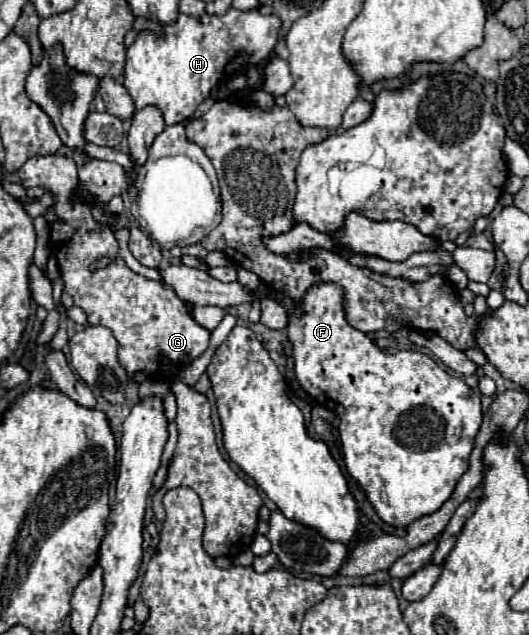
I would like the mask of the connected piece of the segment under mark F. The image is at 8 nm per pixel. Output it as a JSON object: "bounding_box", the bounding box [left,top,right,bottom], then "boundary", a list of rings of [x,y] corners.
{"bounding_box":[288,283,482,527],"boundary":[[[318,283],[314,285],[304,299],[298,303],[302,309],[302,315],[290,315],[288,321],[288,337],[292,341],[292,357],[294,357],[294,373],[298,383],[302,385],[302,389],[314,397],[320,405],[324,405],[326,409],[334,411],[340,417],[340,439],[342,439],[342,449],[344,449],[344,463],[348,473],[360,483],[360,487],[364,489],[364,493],[368,495],[370,503],[376,507],[376,513],[394,527],[408,527],[412,521],[430,515],[434,511],[438,511],[442,507],[442,503],[452,495],[458,479],[466,473],[468,469],[468,457],[474,445],[474,437],[482,425],[482,405],[480,405],[480,395],[476,395],[462,379],[452,377],[450,373],[446,373],[438,363],[434,363],[428,355],[422,355],[418,351],[400,351],[396,355],[386,355],[382,353],[362,331],[354,329],[348,325],[346,315],[344,315],[344,307],[342,307],[342,289],[334,283]]]}

